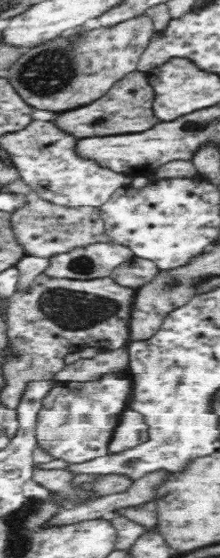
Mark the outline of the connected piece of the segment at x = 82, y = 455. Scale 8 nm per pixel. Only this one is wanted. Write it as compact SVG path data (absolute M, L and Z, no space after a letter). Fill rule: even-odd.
M108 373L88 382L60 382L42 399L36 420L38 447L53 459L69 464L82 464L109 453L109 444L120 414L127 408L132 392L128 373Z

